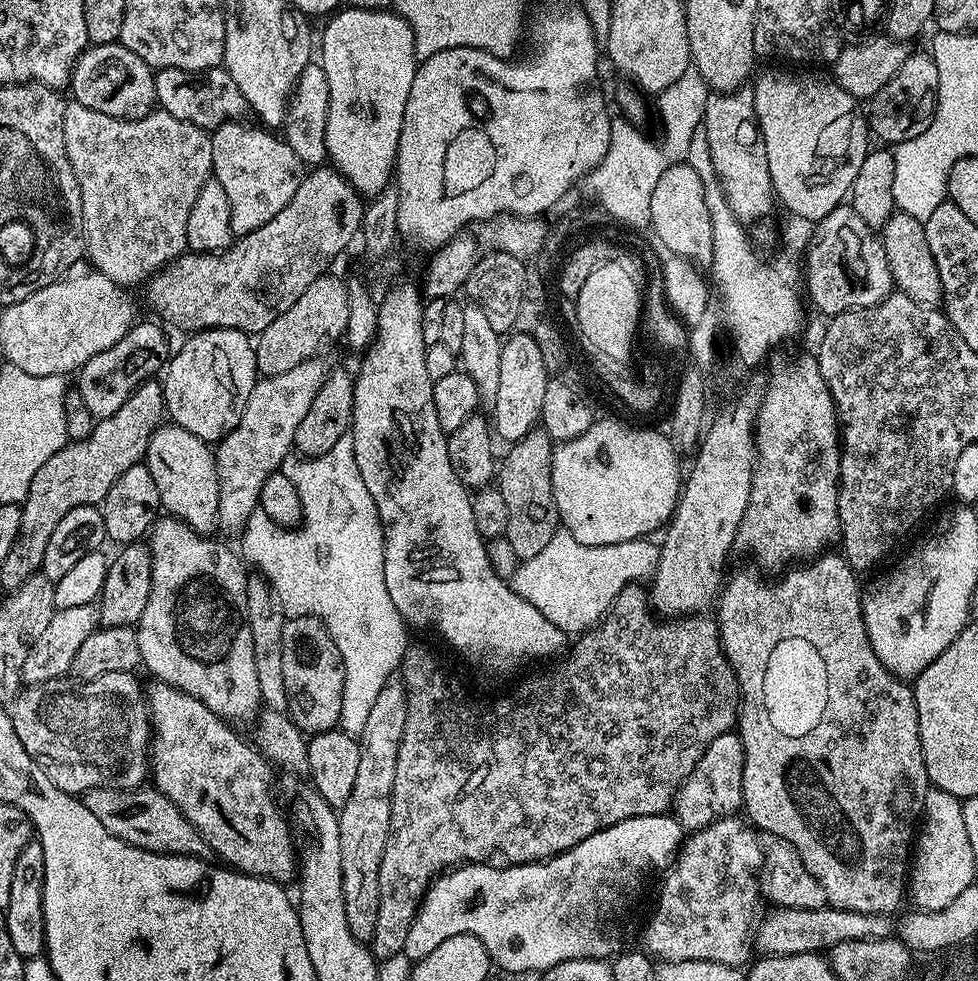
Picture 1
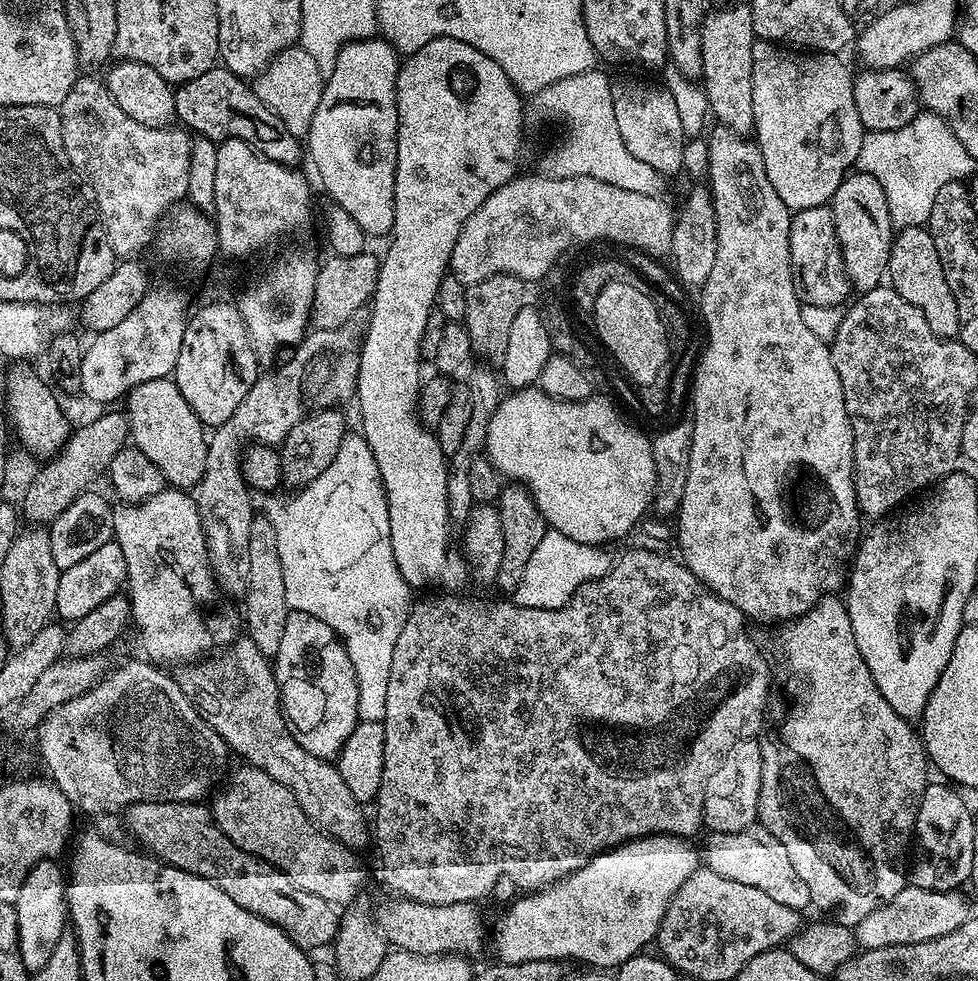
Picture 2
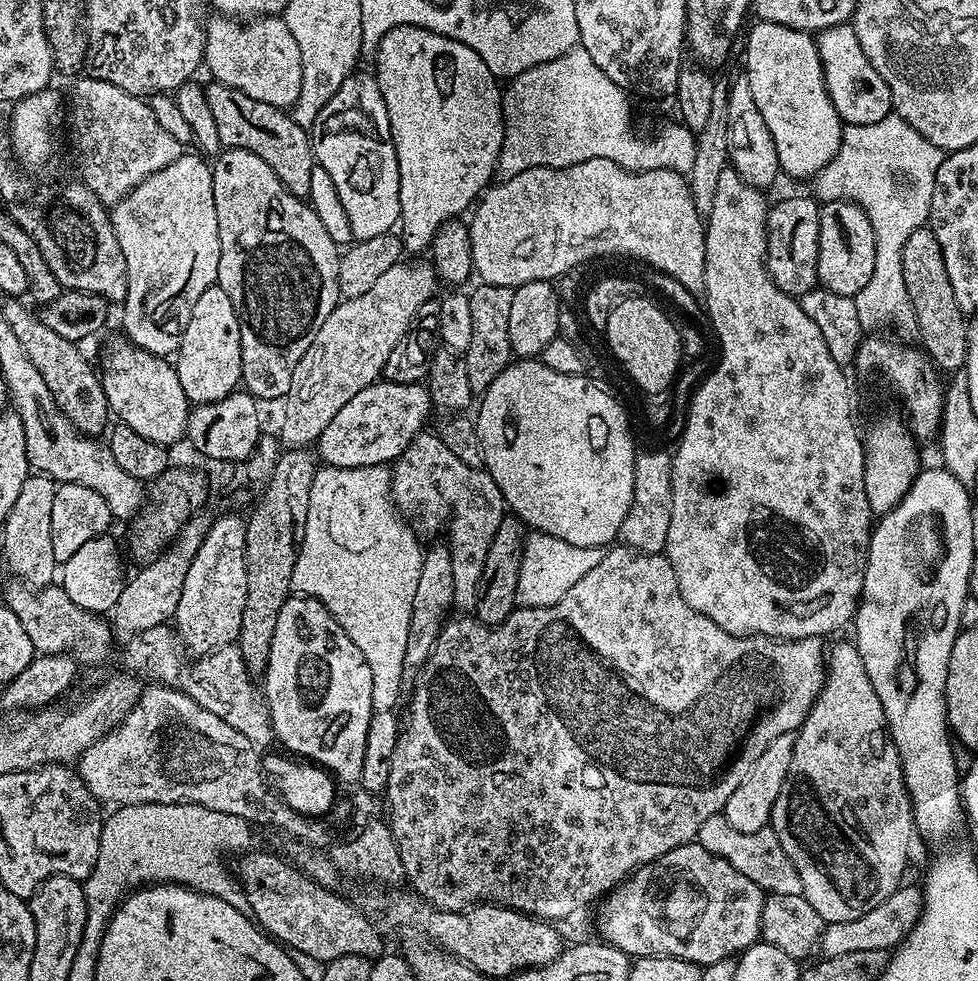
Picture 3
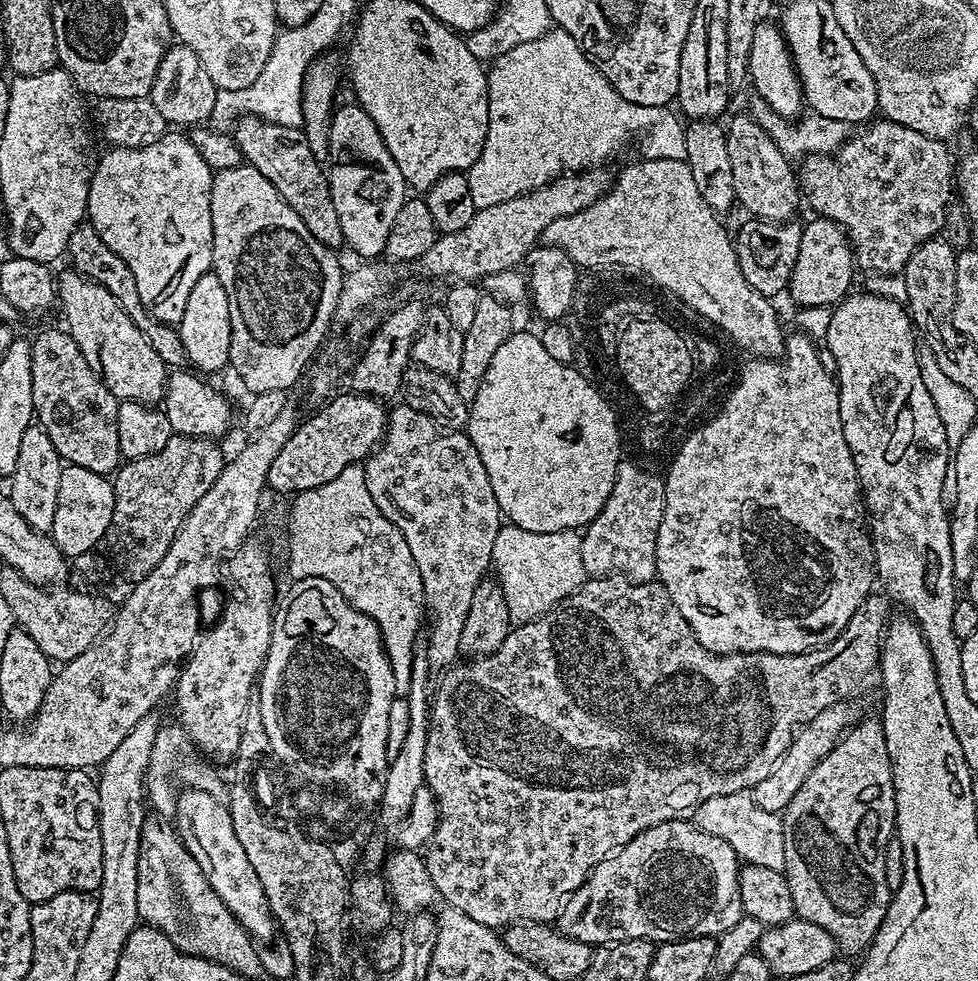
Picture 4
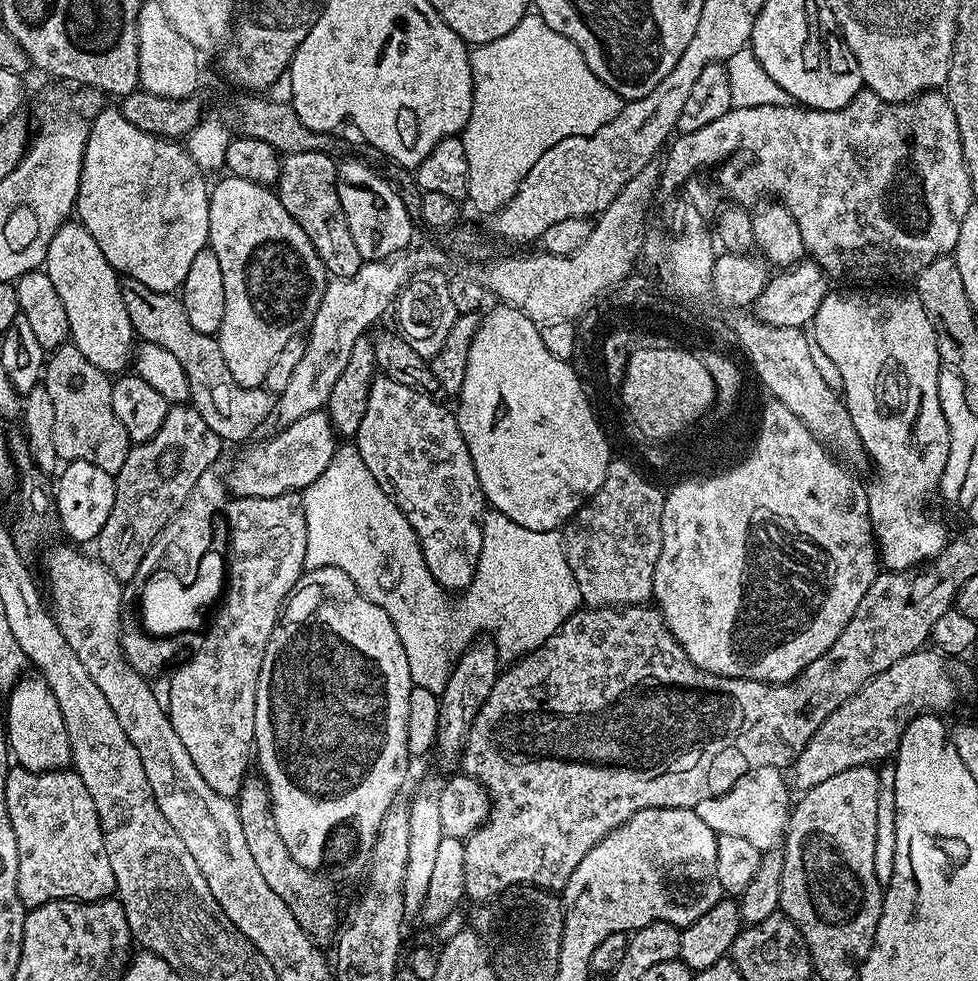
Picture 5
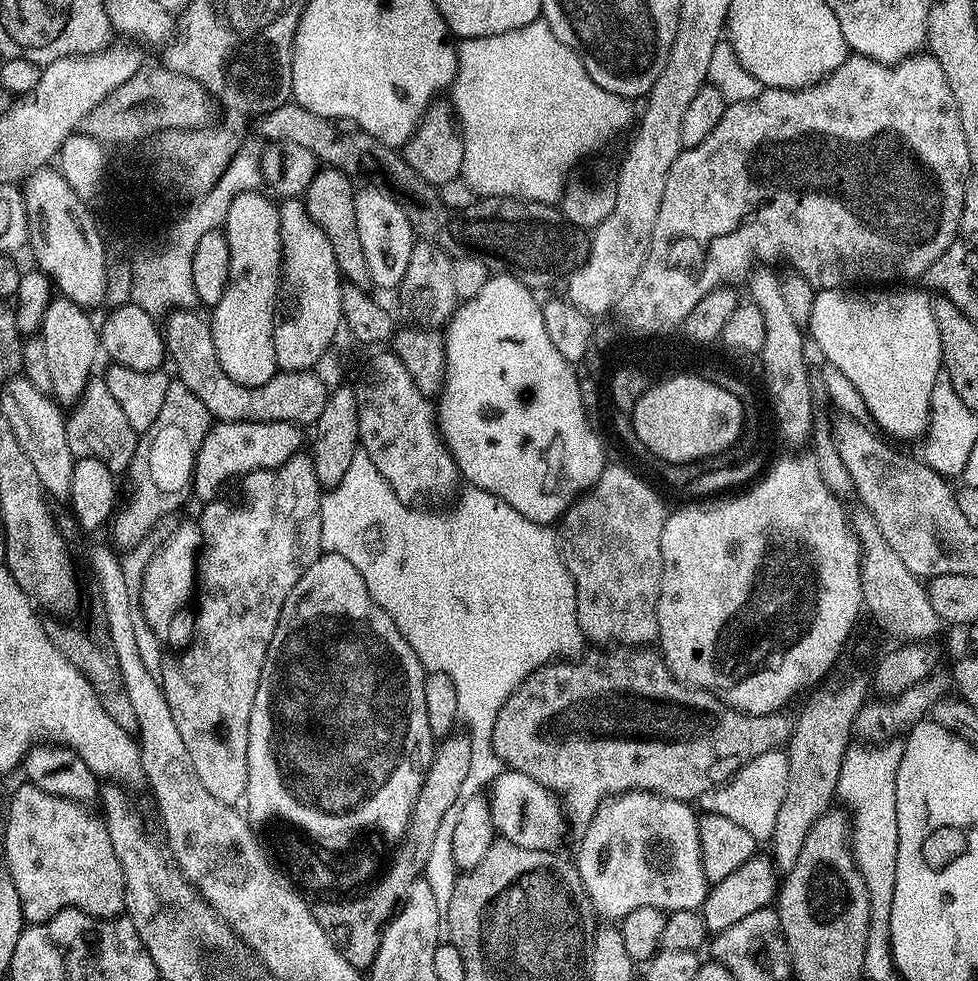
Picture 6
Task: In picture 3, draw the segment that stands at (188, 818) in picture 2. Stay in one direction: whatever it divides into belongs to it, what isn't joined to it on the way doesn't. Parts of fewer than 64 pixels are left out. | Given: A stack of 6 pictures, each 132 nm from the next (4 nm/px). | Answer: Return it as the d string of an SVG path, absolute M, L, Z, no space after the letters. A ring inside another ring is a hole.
M245 851L239 857L241 860L238 884L244 893L247 907L252 907L251 915L255 923L274 940L295 952L311 954L314 958L325 962L342 958L346 954L376 958L385 951L384 940L380 937L379 930L368 921L367 914L362 909L355 908L346 897L339 896L339 891L323 888L321 884L314 883L295 863L287 864L282 857L275 856L272 852L256 851Z

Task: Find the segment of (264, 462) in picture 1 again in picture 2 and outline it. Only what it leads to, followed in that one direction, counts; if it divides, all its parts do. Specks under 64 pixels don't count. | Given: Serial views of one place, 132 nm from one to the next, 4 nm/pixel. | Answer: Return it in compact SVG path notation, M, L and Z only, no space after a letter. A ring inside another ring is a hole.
M351 319L347 320L340 328L309 331L304 339L295 345L294 351L291 353L293 356L285 364L283 362L277 363L257 375L254 386L250 386L246 398L242 398L242 406L238 406L238 410L234 410L234 414L230 414L230 418L226 418L226 422L219 424L211 433L206 450L206 470L202 474L200 483L194 489L194 495L208 547L208 562L212 565L217 584L225 593L243 593L247 582L247 531L250 530L254 511L252 511L253 493L247 482L244 481L244 472L240 468L242 453L253 442L269 446L279 446L284 443L286 434L290 434L290 430L294 430L294 426L305 415L304 382L312 361L325 354L336 354L341 350L349 349L346 347L351 344L354 336L359 337L362 332L361 325L358 326L356 323L355 319Z

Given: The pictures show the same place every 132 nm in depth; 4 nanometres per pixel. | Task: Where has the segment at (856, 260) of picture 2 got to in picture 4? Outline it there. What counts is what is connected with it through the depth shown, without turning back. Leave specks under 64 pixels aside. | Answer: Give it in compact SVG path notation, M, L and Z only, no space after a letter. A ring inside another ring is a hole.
M816 216L809 224L805 223L802 227L798 262L794 262L794 274L790 274L786 292L787 295L792 295L792 300L796 303L794 305L800 308L826 307L831 309L853 291L852 275L855 272L858 272L858 265L852 255L852 243L849 242L847 234L833 220L827 220L825 216Z

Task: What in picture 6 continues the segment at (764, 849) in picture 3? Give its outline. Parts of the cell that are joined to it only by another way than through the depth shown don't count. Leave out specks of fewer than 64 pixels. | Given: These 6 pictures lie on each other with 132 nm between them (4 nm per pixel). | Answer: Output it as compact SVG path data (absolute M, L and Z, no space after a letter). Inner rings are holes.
M777 750L758 754L758 758L746 762L746 766L739 768L729 780L703 792L698 801L699 811L722 814L722 818L732 819L758 842L771 841L778 809L782 807L782 798L786 798L789 774L787 751Z

